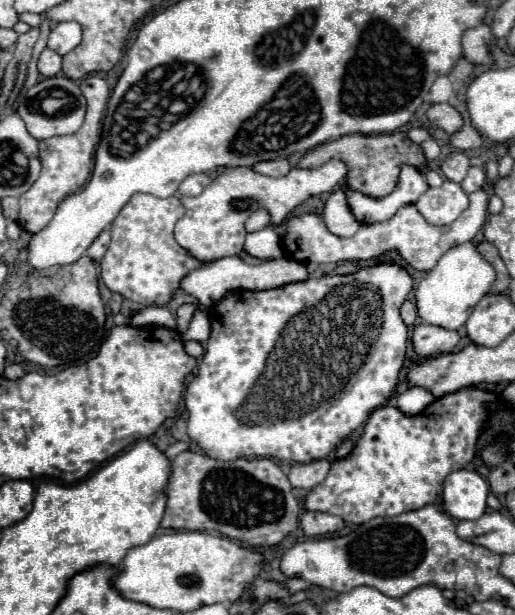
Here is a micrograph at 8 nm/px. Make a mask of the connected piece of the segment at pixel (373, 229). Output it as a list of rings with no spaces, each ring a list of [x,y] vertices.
[[[478,190],[472,194],[470,206],[448,226],[434,226],[420,216],[414,204],[402,206],[394,218],[378,224],[362,224],[360,230],[352,238],[340,238],[334,236],[324,220],[316,214],[304,214],[304,216],[290,216],[286,220],[286,238],[284,238],[284,252],[288,258],[294,258],[298,262],[342,262],[342,260],[368,260],[368,258],[378,258],[384,252],[398,250],[402,258],[416,270],[428,272],[436,266],[440,256],[448,252],[450,248],[464,244],[468,240],[474,240],[476,234],[480,232],[484,220],[486,220],[486,206],[488,206],[488,194],[484,190]]]

